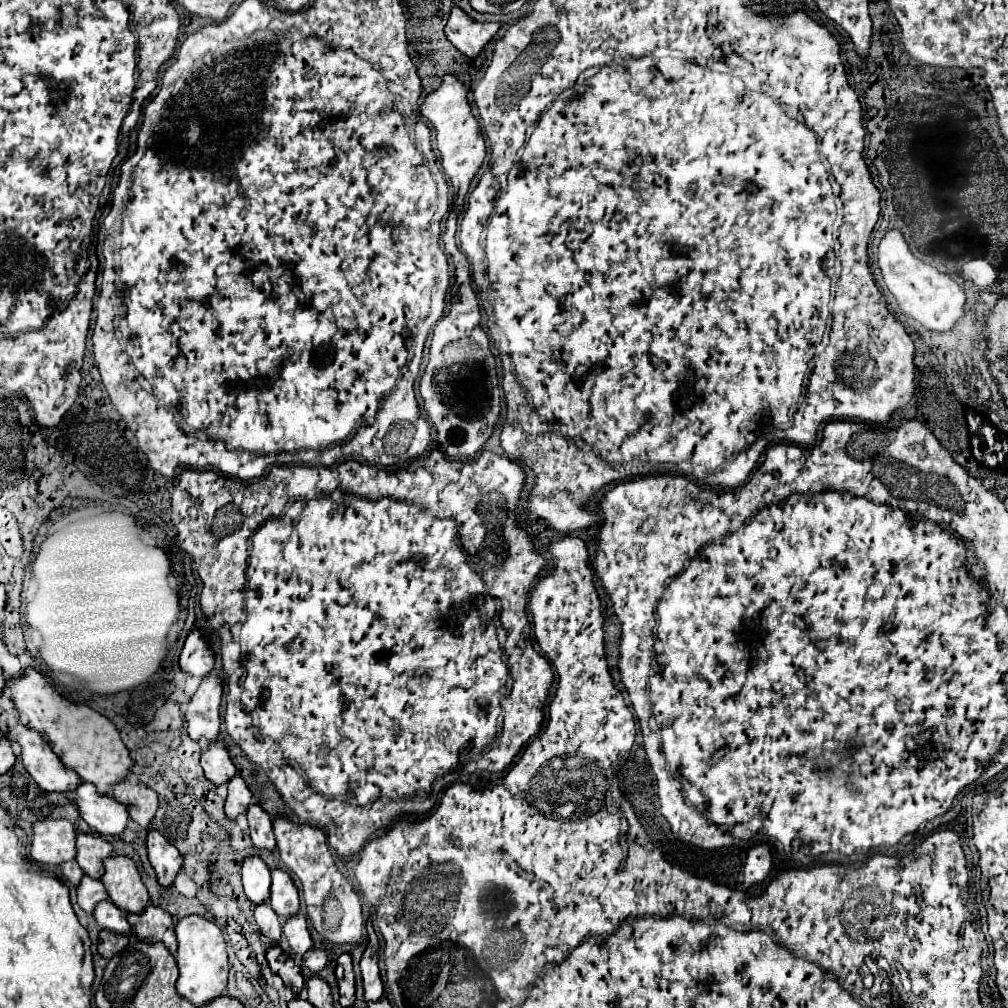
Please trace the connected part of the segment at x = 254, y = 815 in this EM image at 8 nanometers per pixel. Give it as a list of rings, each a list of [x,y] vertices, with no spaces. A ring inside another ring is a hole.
[[[250,805],[246,811],[246,817],[248,817],[248,825],[250,825],[252,843],[258,849],[272,851],[276,847],[276,841],[274,841],[274,833],[272,833],[270,815],[266,811],[262,811],[260,805]]]

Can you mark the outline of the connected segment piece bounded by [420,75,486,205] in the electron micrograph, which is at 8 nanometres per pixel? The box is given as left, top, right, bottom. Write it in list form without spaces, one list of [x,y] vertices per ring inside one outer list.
[[[444,75],[438,89],[428,93],[422,101],[422,117],[428,119],[436,129],[436,141],[442,155],[442,167],[444,173],[450,177],[454,203],[464,203],[464,195],[468,193],[470,181],[474,179],[476,171],[480,169],[484,157],[486,157],[486,145],[480,135],[478,121],[474,119],[468,99],[466,99],[466,87],[462,81],[458,81],[454,75]]]

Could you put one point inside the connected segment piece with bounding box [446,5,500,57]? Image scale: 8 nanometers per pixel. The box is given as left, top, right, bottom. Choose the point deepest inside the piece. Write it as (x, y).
(470, 36)

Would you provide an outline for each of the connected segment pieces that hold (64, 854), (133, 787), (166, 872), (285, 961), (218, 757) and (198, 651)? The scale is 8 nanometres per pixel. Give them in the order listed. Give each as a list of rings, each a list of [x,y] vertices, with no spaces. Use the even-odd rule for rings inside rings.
[[[42,819],[42,821],[36,821],[32,825],[32,845],[30,845],[30,857],[38,863],[44,863],[44,865],[60,865],[64,861],[70,861],[74,859],[74,841],[76,841],[76,831],[74,831],[74,825],[68,821],[68,819]]]
[[[124,779],[114,787],[114,797],[128,805],[130,819],[140,825],[142,831],[146,831],[152,823],[152,817],[158,809],[158,795],[144,783],[132,783],[130,779]]]
[[[156,829],[148,831],[146,847],[148,847],[148,859],[158,875],[158,883],[164,887],[172,885],[176,873],[182,867],[182,857],[178,849],[172,843],[168,843]]]
[[[274,945],[274,947],[268,949],[266,959],[270,963],[272,973],[280,975],[282,981],[286,983],[286,987],[290,987],[294,995],[300,995],[300,991],[304,987],[304,979],[302,979],[300,967],[294,963],[294,959],[288,953],[284,953],[282,947],[278,947],[278,945]]]
[[[222,741],[210,743],[210,747],[202,753],[200,763],[202,763],[202,769],[206,773],[206,779],[210,783],[214,783],[216,787],[228,785],[230,779],[236,775],[236,767],[234,767]]]
[[[192,629],[192,633],[186,639],[186,645],[180,653],[180,669],[194,677],[206,677],[214,667],[214,653],[208,647],[208,643],[202,639],[198,629]]]

